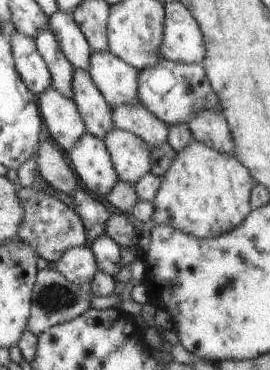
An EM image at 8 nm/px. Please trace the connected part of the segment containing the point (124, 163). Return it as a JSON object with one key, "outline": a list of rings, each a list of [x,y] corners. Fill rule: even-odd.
{"outline":[[[112,128],[104,141],[120,181],[134,185],[151,172],[149,147],[137,135]]]}

